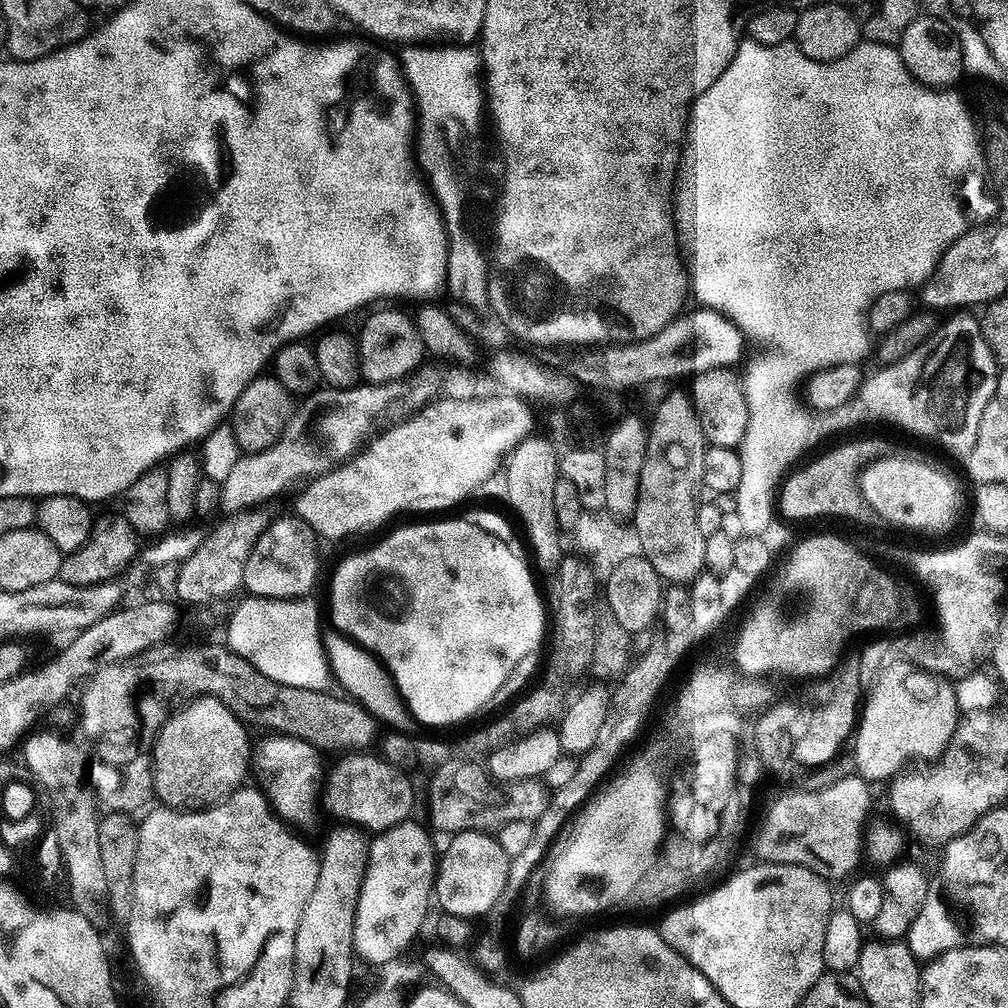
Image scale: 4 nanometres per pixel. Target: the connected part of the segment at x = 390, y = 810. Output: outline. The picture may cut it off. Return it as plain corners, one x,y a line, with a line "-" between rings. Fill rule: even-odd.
344,754
332,769
327,769
322,784
324,808
336,822
355,826
368,834
384,832
409,819
412,813
412,784
397,765
389,764
379,755

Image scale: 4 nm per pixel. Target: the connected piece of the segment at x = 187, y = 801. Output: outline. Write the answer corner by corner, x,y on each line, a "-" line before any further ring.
212,696
189,699
185,708
171,713
154,737
150,751
152,790
155,799
165,808
177,810
203,810
228,799
250,776
250,761
254,756
253,745
248,745
248,732
244,721
239,720
225,704

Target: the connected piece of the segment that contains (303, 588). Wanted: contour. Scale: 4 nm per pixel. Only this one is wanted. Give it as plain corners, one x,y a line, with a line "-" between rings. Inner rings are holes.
295,514
282,516
268,524
254,542
244,567
243,591
249,597
262,599
295,600
309,595
320,572
320,560
316,557
316,531

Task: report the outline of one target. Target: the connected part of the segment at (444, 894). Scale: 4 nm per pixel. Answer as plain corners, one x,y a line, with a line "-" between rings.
457,832
451,837
448,849
443,849
436,869
434,900
439,911
449,916
469,918
487,917
488,911
498,902
502,886
506,886
510,857
498,846
495,835
487,832

